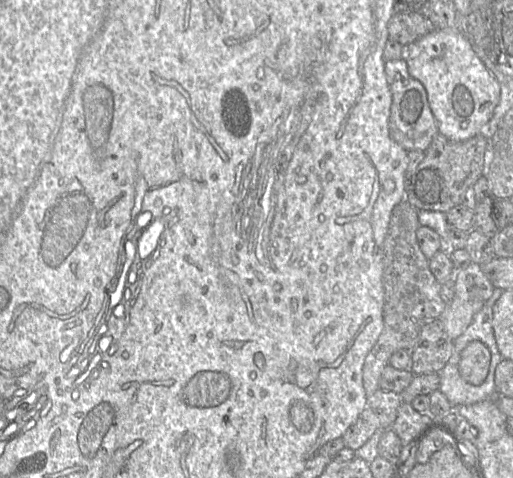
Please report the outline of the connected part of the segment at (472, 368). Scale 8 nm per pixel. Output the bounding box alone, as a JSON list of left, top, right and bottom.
[459,341,491,385]

